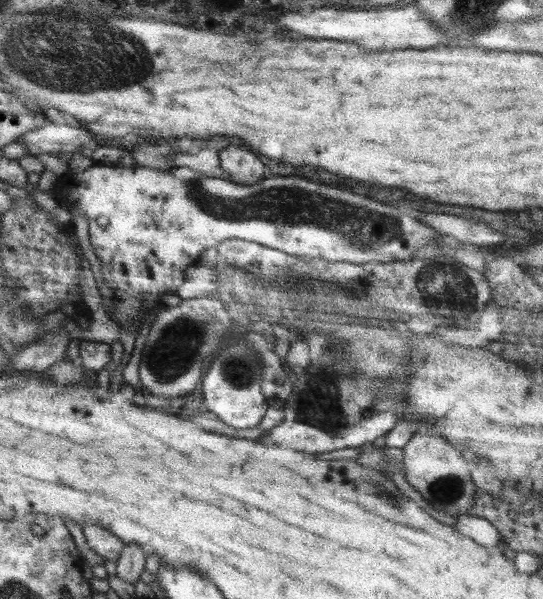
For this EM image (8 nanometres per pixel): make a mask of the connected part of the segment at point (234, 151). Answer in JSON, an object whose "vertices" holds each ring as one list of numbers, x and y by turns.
{"vertices":[[229,146,219,152,219,158,221,158,220,167,229,174,229,180,234,183,248,185,266,178,263,173,265,170,263,162,259,162,259,158,245,148]]}

